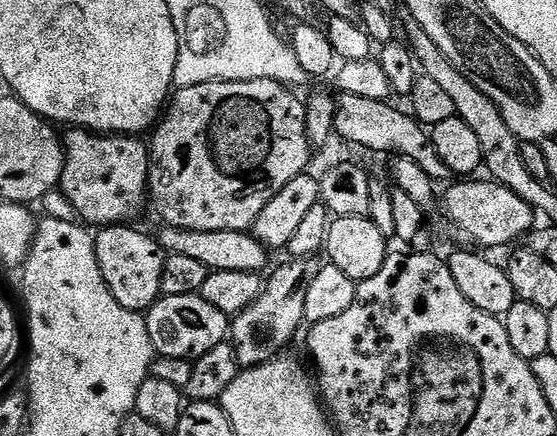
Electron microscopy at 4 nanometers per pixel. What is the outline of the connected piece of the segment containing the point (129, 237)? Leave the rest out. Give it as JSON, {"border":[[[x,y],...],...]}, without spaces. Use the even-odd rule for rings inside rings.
{"border":[[[130,224],[109,225],[94,234],[97,267],[113,291],[113,299],[134,313],[146,314],[161,296],[161,271],[165,271],[167,253],[154,236],[131,229]]]}

